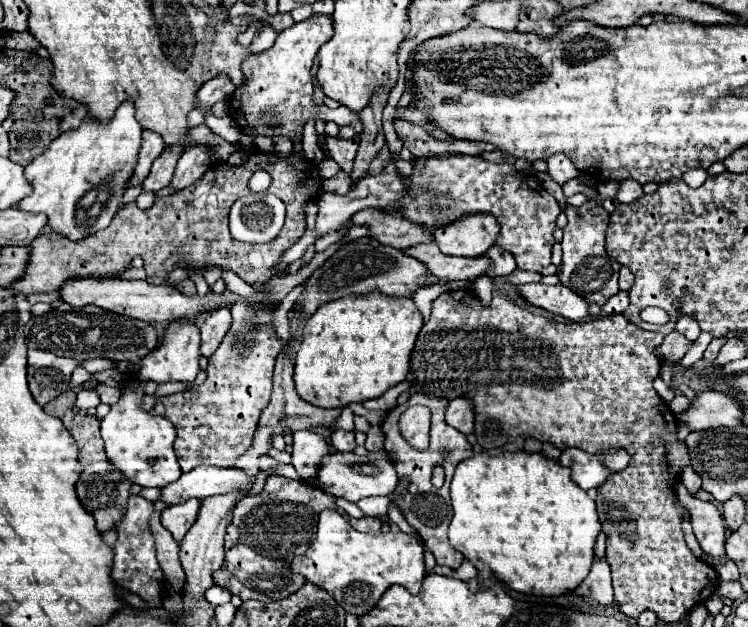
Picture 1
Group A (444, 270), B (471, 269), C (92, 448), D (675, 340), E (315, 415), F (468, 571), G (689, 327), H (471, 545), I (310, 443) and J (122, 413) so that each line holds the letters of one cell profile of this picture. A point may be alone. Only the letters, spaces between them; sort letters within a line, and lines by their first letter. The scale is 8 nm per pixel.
A B
C
D
E
F
G
H
I
J

